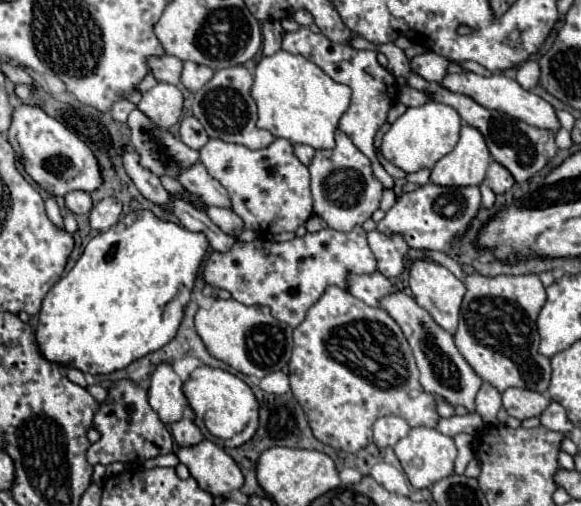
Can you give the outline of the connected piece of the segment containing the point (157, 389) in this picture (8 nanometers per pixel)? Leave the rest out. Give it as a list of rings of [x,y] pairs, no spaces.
[[[161,362],[151,372],[151,384],[149,384],[149,404],[159,414],[159,418],[165,424],[173,424],[183,418],[187,398],[183,394],[183,382],[175,374],[173,366],[169,362]]]

